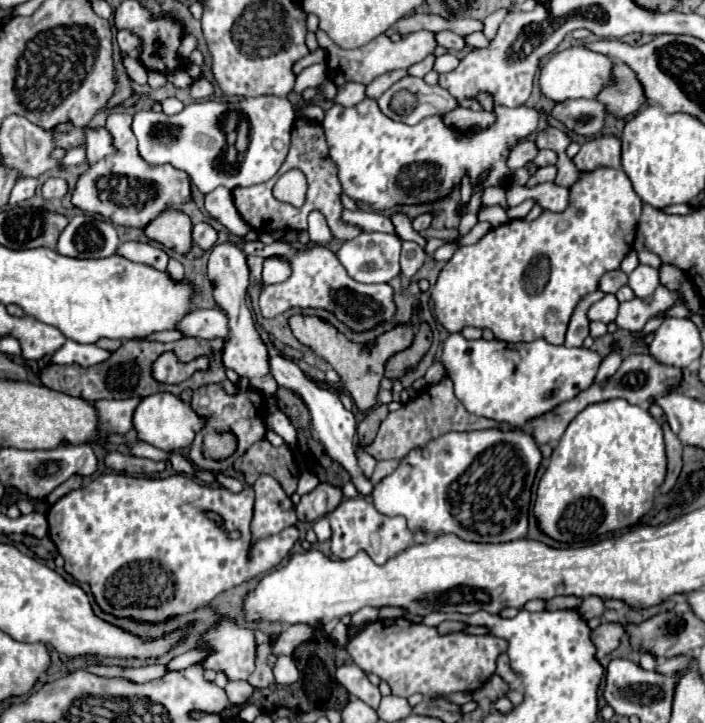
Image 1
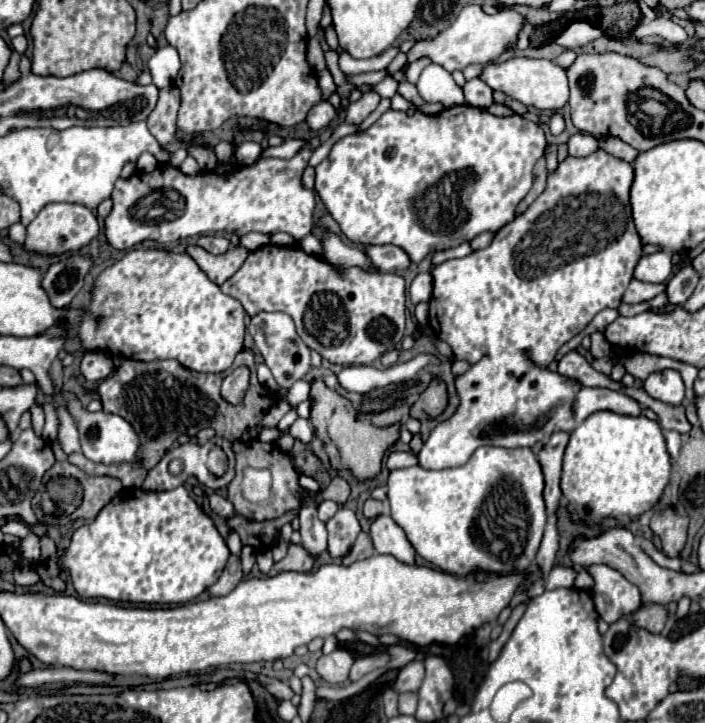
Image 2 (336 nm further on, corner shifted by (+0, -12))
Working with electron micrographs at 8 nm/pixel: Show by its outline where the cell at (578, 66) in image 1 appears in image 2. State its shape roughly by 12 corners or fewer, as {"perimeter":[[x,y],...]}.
{"perimeter":[[510,58],[480,78],[538,110],[568,104],[566,70]]}

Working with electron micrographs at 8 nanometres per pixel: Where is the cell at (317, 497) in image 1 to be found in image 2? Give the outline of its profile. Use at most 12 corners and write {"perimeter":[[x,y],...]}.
{"perimeter":[[290,544],[284,560],[276,562],[270,576],[296,570],[310,572],[316,564],[302,544]]}

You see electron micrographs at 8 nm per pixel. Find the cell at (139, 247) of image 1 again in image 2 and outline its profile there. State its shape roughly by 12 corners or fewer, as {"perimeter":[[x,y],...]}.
{"perimeter":[[188,254],[100,274],[86,350],[224,372],[242,304]]}

